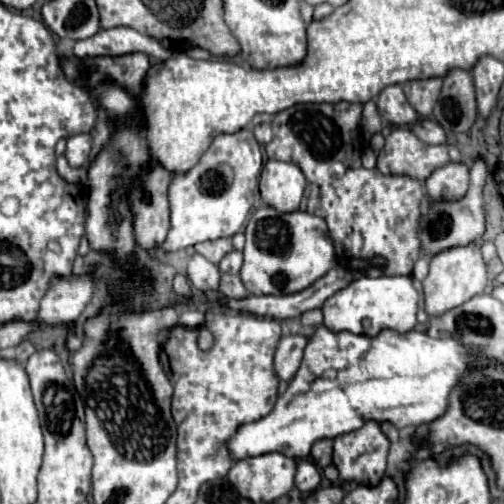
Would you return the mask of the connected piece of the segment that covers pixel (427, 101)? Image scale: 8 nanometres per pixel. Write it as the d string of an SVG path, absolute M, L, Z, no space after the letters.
M434 77L434 79L422 79L422 81L408 81L404 83L404 91L406 91L406 99L408 103L418 111L418 115L422 117L430 117L434 103L440 95L440 87L442 87L442 79Z

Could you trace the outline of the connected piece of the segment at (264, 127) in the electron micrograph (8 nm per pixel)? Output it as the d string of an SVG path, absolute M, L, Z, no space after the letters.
M268 123L256 125L256 127L254 127L254 137L256 137L256 141L258 141L260 145L270 143L270 139L272 139L272 129L270 129L270 125L268 125Z

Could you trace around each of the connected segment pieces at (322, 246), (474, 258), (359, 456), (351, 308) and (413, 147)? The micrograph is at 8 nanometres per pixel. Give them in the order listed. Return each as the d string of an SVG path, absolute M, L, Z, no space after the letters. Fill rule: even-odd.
M272 207L254 211L246 225L246 245L242 253L242 283L252 295L290 295L302 291L336 265L334 243L326 221L304 211L278 213Z
M478 243L458 245L458 247L450 247L450 249L444 249L444 251L436 253L430 259L428 277L422 281L422 285L424 285L424 297L426 297L426 301L424 301L426 313L430 317L442 315L442 313L446 313L446 311L450 311L450 309L466 303L474 295L484 293L486 279L488 279L486 263L482 259Z
M366 421L360 429L342 433L334 439L334 465L344 481L356 481L366 487L376 487L386 473L388 451L390 451L390 441L380 431L380 425L374 421Z
M360 277L324 303L324 325L330 331L350 331L356 335L378 335L382 329L406 333L416 327L418 299L420 295L410 277Z
M398 127L392 139L378 153L376 169L384 175L408 175L424 181L434 169L450 163L446 145L426 145L416 135L404 133L410 129Z

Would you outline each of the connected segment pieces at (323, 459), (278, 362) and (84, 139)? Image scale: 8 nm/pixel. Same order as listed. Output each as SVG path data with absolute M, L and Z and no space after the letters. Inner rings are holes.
M320 439L318 443L314 443L312 459L314 459L316 467L320 467L320 469L328 467L332 463L332 441L330 439Z
M288 335L280 339L276 355L274 355L274 373L282 381L290 381L294 373L298 371L306 343L308 339L302 335Z
M88 133L72 135L66 147L66 159L70 167L86 167L90 163L90 149L92 149L92 137Z

